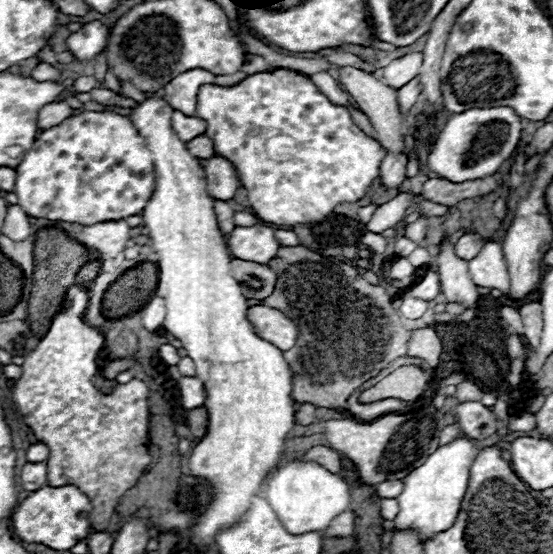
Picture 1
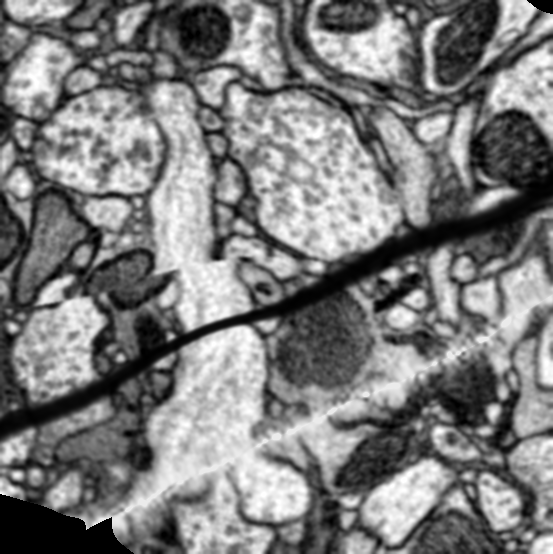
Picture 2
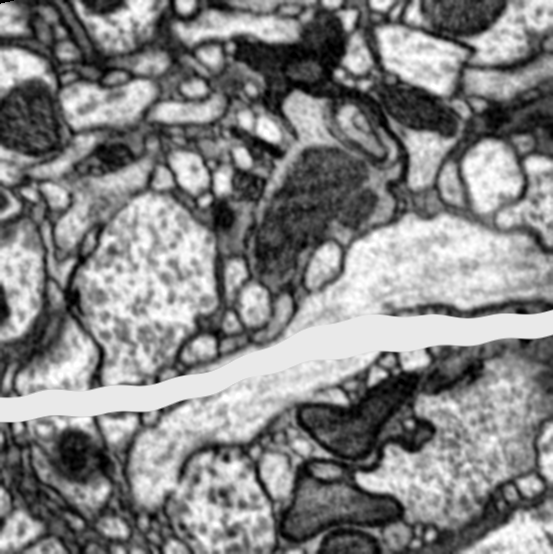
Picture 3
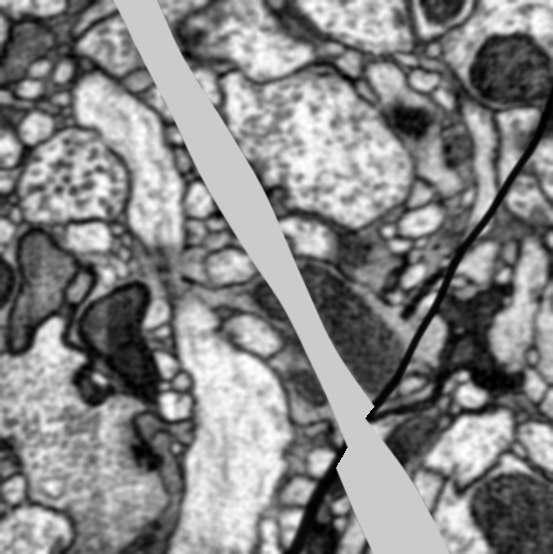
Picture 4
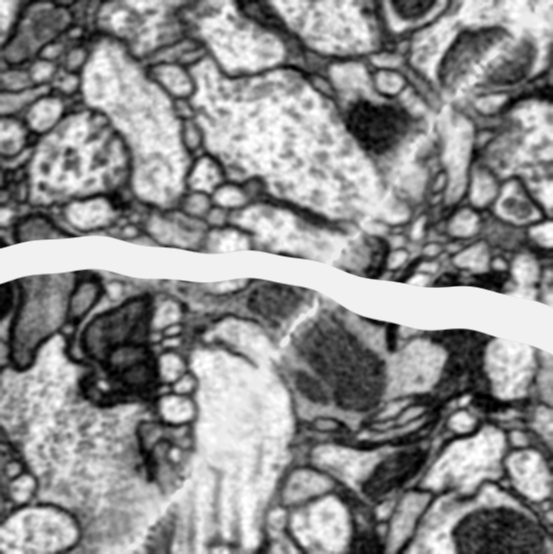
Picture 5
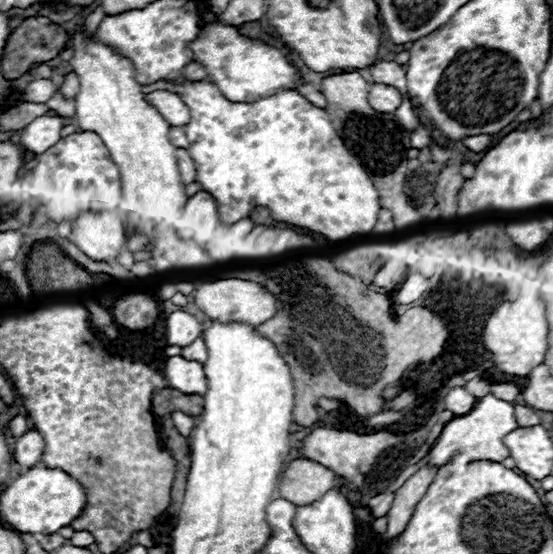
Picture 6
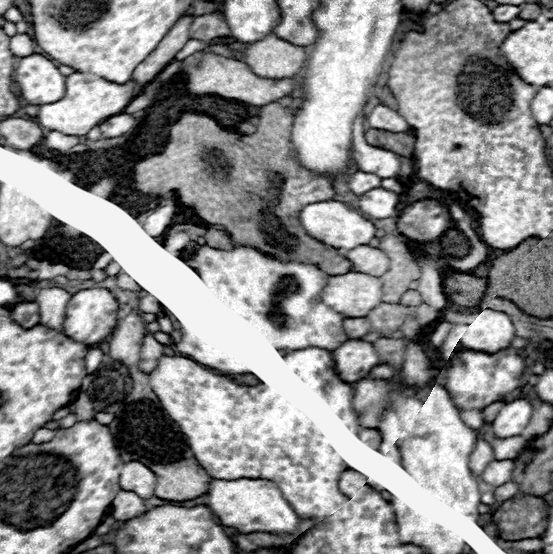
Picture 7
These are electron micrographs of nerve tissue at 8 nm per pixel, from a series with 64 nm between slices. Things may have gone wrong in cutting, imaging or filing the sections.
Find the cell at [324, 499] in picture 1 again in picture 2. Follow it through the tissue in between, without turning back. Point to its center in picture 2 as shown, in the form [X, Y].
[273, 492]

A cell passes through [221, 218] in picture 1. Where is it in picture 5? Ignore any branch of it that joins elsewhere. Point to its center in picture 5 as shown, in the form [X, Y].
[199, 205]

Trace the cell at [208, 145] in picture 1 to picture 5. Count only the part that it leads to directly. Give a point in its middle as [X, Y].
[192, 137]

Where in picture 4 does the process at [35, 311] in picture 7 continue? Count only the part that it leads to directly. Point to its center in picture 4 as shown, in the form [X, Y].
[526, 199]

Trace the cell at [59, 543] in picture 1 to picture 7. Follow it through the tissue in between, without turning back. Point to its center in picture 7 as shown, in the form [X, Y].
[540, 52]

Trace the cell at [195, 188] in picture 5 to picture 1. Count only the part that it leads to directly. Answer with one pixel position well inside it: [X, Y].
[223, 180]

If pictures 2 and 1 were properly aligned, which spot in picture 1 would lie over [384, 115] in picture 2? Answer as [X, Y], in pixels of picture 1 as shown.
[351, 76]

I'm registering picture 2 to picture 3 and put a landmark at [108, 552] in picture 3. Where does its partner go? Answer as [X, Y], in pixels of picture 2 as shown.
[104, 14]

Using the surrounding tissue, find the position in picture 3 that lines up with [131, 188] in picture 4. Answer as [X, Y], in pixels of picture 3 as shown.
[213, 449]

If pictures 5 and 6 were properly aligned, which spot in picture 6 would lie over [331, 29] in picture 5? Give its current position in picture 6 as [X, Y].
[329, 43]

